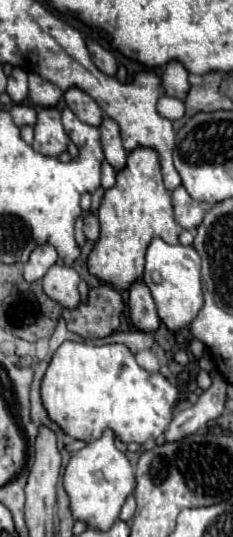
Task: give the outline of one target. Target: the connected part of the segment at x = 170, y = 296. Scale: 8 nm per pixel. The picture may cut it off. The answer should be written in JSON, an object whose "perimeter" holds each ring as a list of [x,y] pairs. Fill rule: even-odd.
{"perimeter":[[[155,238],[147,248],[147,264],[143,280],[151,288],[159,318],[171,332],[179,332],[181,328],[189,326],[203,308],[201,258],[193,246],[183,246],[183,244],[171,246],[165,240]]]}

